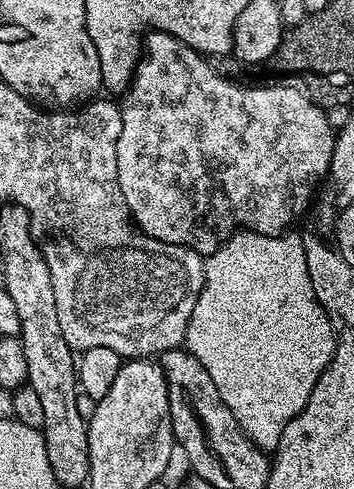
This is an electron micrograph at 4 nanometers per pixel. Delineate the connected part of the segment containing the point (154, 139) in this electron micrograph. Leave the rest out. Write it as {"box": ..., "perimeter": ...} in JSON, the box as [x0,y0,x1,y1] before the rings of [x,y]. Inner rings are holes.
{"box":[116,30,336,257],"perimeter":[[[150,30],[144,36],[144,51],[139,59],[138,67],[134,69],[134,79],[120,100],[122,110],[122,125],[120,138],[116,142],[116,170],[120,178],[120,190],[124,193],[124,202],[128,202],[130,218],[138,225],[144,234],[169,244],[183,244],[208,257],[225,244],[227,238],[236,230],[259,232],[265,236],[277,236],[285,233],[289,224],[301,221],[307,215],[320,185],[330,171],[336,128],[330,125],[327,109],[309,99],[301,87],[289,88],[286,84],[270,84],[267,88],[241,88],[230,80],[225,80],[210,64],[201,52],[188,47],[172,34]]]}

